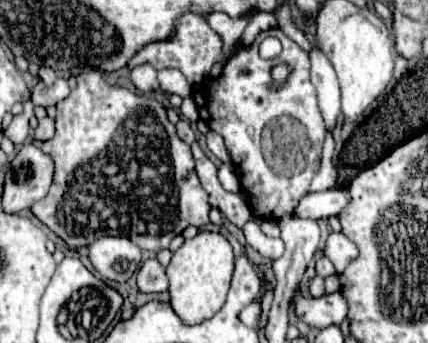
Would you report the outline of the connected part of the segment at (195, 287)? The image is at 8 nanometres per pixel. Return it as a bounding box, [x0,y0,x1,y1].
[166,230,234,324]

